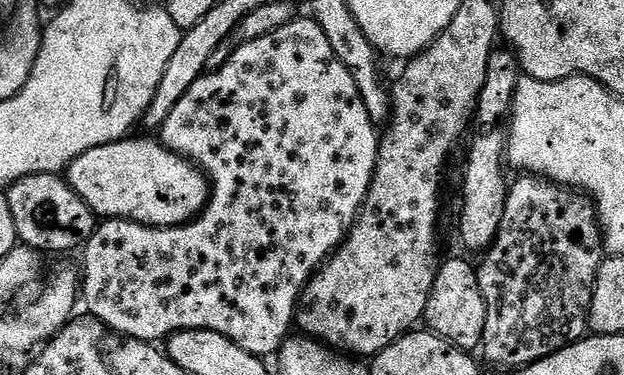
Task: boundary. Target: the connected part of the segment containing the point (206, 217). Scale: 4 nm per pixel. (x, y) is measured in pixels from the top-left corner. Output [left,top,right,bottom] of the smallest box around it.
[81,16,381,359]

